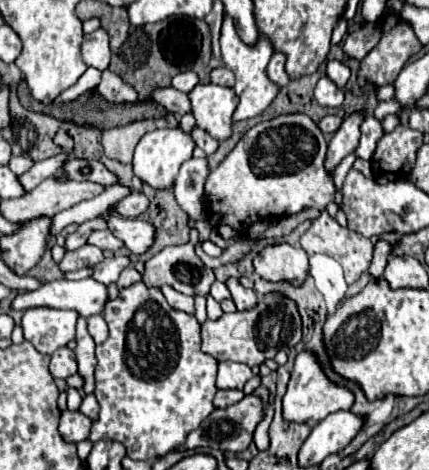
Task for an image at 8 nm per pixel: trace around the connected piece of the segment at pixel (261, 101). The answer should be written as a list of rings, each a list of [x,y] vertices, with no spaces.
[[[224,16],[222,36],[220,36],[220,46],[222,46],[222,60],[224,60],[224,64],[236,74],[234,92],[238,94],[240,102],[238,102],[238,108],[236,108],[236,112],[234,112],[234,122],[240,122],[240,120],[254,118],[254,116],[262,114],[262,112],[270,106],[270,102],[276,98],[276,94],[278,94],[278,86],[276,86],[274,82],[270,82],[268,76],[266,76],[268,60],[270,60],[270,56],[274,54],[270,42],[268,42],[266,38],[260,38],[258,44],[256,44],[254,48],[246,46],[246,44],[238,38],[232,18]]]

